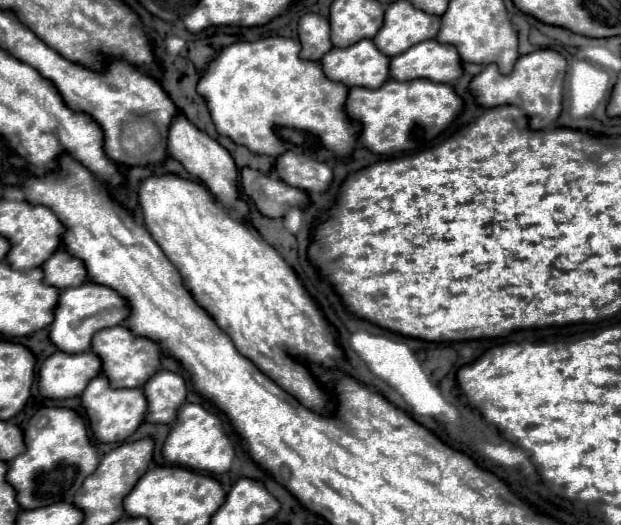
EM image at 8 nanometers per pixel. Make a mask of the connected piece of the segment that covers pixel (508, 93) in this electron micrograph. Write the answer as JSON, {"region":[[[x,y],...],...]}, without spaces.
{"region":[[[538,49],[534,53],[522,55],[516,61],[516,67],[510,75],[502,75],[496,65],[486,65],[480,75],[470,83],[470,91],[476,95],[476,101],[482,107],[498,105],[516,105],[530,117],[532,129],[552,129],[562,113],[564,105],[564,77],[566,77],[566,59],[554,49]]]}

